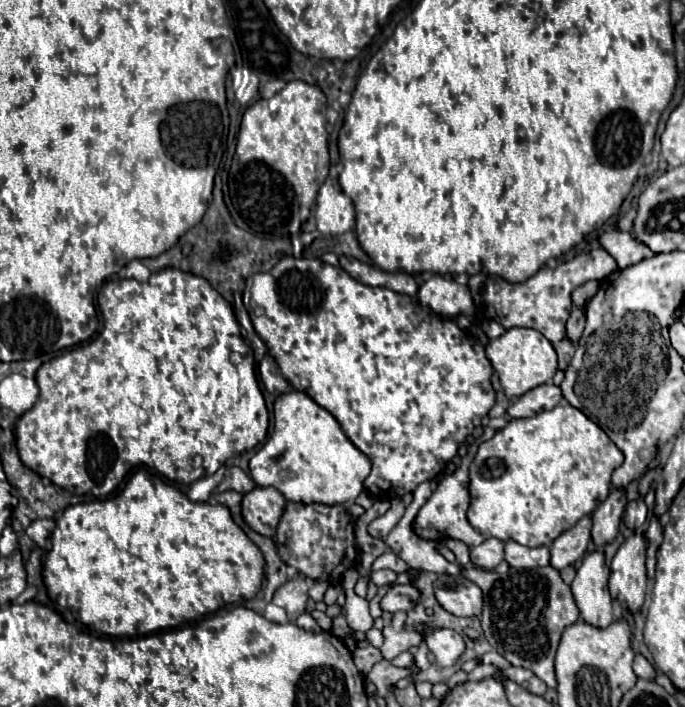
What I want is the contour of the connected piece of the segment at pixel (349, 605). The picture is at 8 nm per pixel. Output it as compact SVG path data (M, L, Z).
M351 568L351 570L347 570L347 574L343 576L343 582L341 582L341 586L345 588L345 620L351 630L351 634L345 638L345 642L349 646L353 646L355 632L367 632L373 628L373 618L369 614L367 600L355 594L357 580L359 580L359 574L355 568Z

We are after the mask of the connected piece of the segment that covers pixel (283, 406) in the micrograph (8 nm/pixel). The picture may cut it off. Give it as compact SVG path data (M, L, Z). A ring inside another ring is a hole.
M291 390L275 400L273 418L273 434L249 460L255 484L273 486L285 496L285 500L305 504L345 504L361 494L363 480L367 478L367 472L371 472L371 460L347 440L339 422L325 408L305 392Z

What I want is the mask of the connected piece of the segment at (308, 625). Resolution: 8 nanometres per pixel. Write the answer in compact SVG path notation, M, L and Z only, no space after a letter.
M307 612L297 618L297 626L303 628L303 630L307 630L307 632L323 632L323 630L319 628L319 624L313 620L313 616L307 614Z

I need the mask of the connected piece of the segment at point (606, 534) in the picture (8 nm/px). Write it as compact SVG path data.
M611 488L607 500L601 502L597 510L591 514L591 520L593 520L591 536L597 546L607 544L617 536L625 504L627 504L625 488Z

